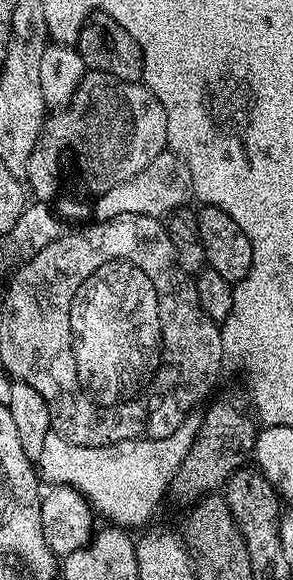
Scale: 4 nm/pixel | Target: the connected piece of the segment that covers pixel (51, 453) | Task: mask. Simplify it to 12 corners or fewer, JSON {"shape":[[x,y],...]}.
{"shape":[[51,432],[42,483],[114,526],[144,527],[197,435],[76,446]]}

